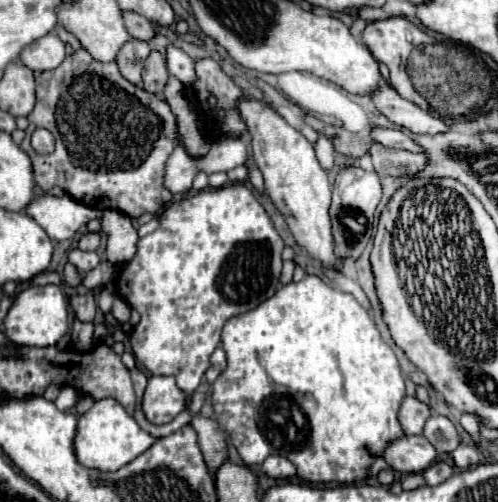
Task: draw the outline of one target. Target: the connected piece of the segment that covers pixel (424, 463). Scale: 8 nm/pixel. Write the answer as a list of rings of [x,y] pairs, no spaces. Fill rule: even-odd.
[[[402,436],[388,442],[382,458],[392,470],[414,474],[424,472],[436,460],[436,452],[424,436]]]

